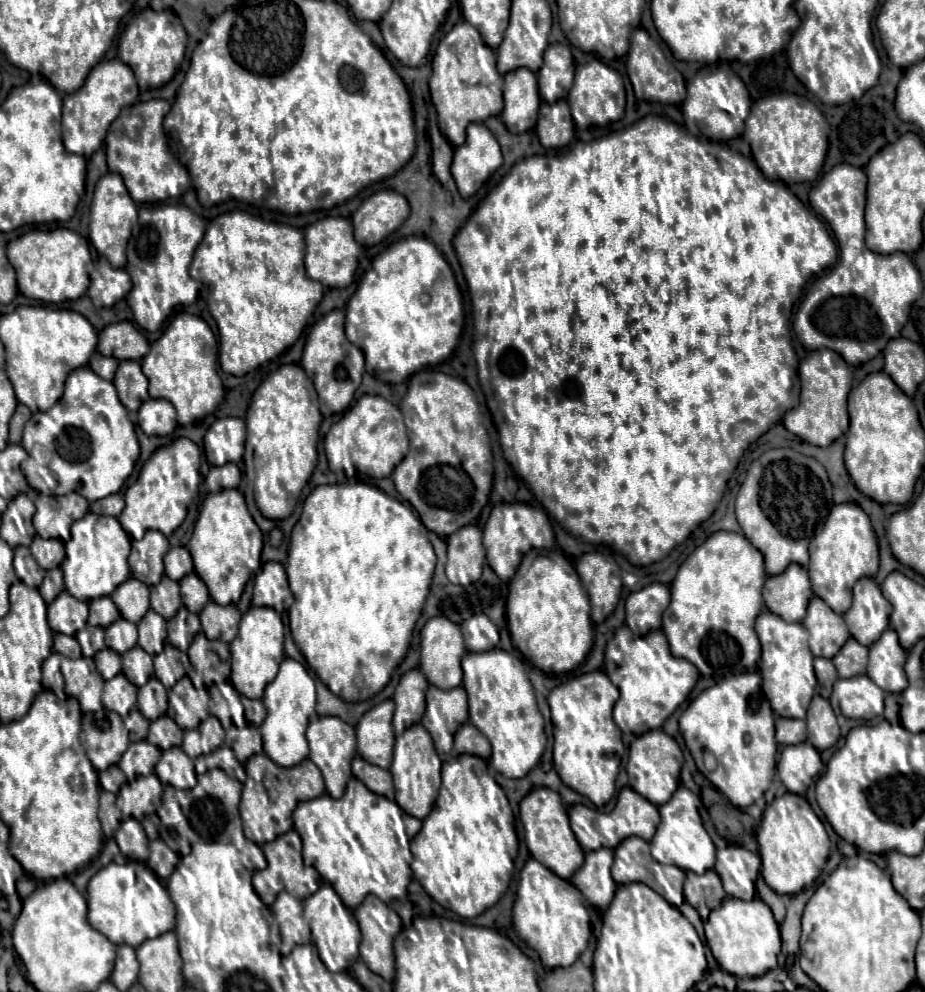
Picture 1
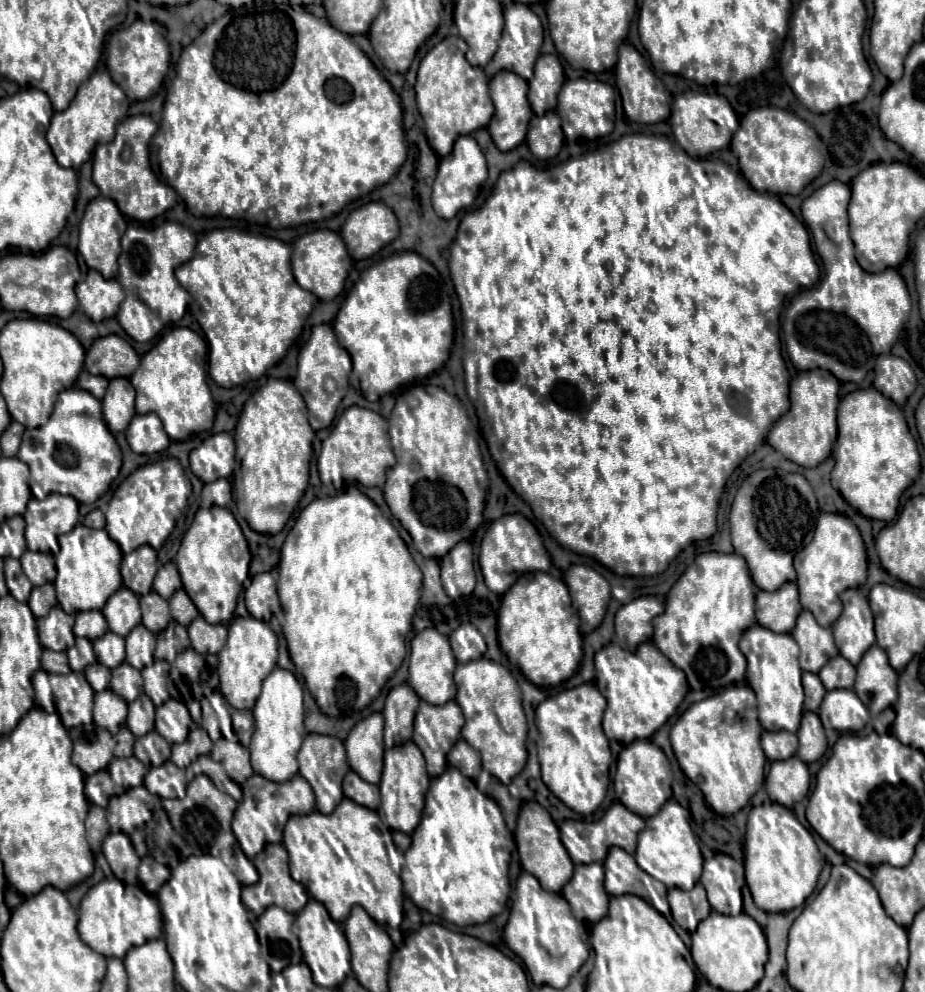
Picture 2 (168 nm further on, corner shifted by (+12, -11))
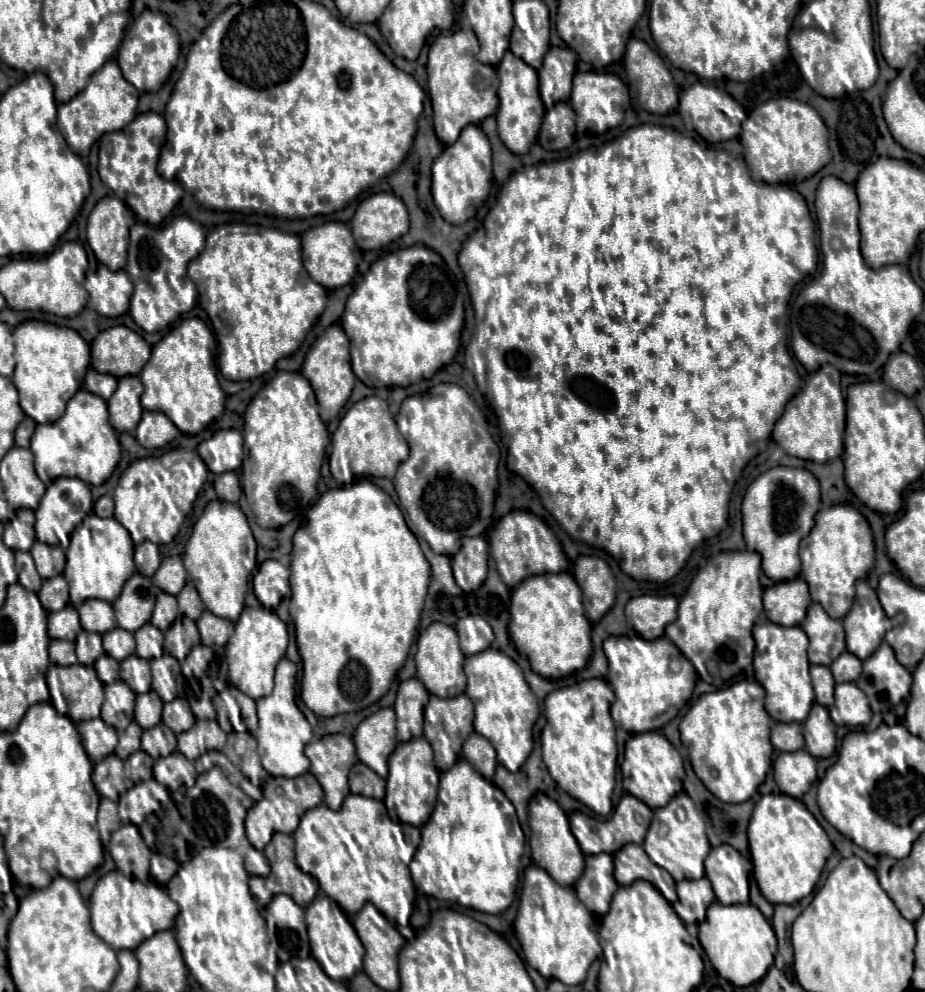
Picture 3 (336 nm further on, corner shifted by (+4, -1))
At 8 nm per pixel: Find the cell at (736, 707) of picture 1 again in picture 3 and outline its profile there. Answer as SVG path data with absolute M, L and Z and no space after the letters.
M737 682L725 690L699 696L699 700L683 716L679 724L679 732L681 732L681 742L689 752L695 774L705 784L705 788L721 802L745 802L765 782L773 758L773 746L769 742L771 718L765 710L765 690L757 682Z

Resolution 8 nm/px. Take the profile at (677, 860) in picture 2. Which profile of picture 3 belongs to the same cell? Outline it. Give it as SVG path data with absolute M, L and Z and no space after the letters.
M681 792L675 798L671 798L671 802L659 810L655 810L653 814L653 822L647 830L647 838L643 844L647 856L661 868L665 868L675 882L681 880L699 880L705 876L703 870L703 860L709 854L711 846L705 834L705 822L703 816L697 812L693 800Z

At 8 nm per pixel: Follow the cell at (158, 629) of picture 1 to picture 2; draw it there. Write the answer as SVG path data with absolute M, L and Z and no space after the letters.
M143 624L135 626L129 636L125 638L127 642L127 658L133 668L143 670L145 666L153 664L153 652L155 652L155 634L143 628Z

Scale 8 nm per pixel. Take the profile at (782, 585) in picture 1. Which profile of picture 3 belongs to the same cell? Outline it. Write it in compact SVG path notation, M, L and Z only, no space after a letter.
M795 578L791 582L777 582L763 594L763 606L767 618L781 626L801 624L809 604L811 598L803 578Z

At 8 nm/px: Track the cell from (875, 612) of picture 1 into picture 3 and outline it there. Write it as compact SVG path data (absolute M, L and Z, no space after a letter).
M857 582L857 596L853 608L843 618L847 650L859 660L869 658L881 644L887 632L887 616L879 606L877 592L865 582Z

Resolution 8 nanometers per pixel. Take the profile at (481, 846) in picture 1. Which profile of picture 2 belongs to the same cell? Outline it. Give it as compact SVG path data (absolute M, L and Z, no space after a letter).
M447 768L441 776L431 778L423 818L413 830L411 840L413 842L405 852L401 880L404 894L415 902L415 906L441 916L455 926L481 924L503 910L510 892L508 870L515 842L497 802L479 792L471 778L465 778L457 768Z

